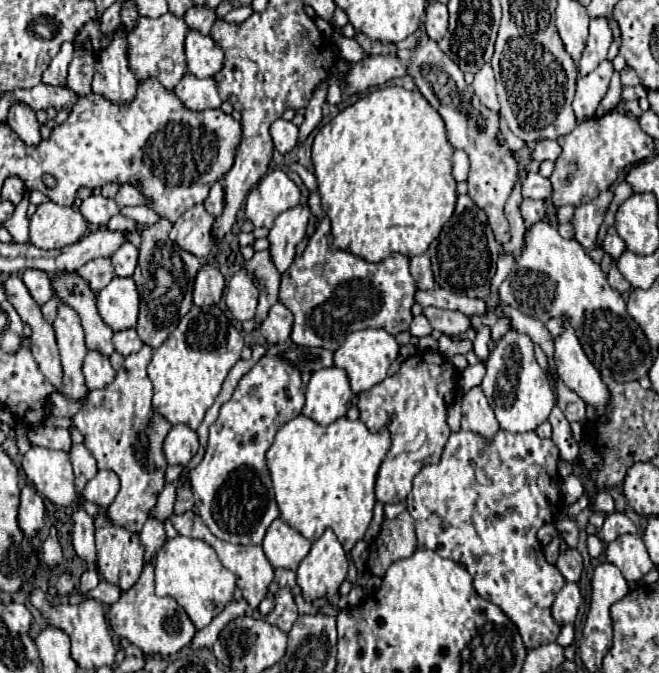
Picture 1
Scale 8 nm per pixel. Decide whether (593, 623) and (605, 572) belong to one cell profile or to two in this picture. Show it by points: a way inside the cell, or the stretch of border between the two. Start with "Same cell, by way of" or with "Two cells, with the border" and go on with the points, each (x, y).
Same cell, by way of (607, 598)

